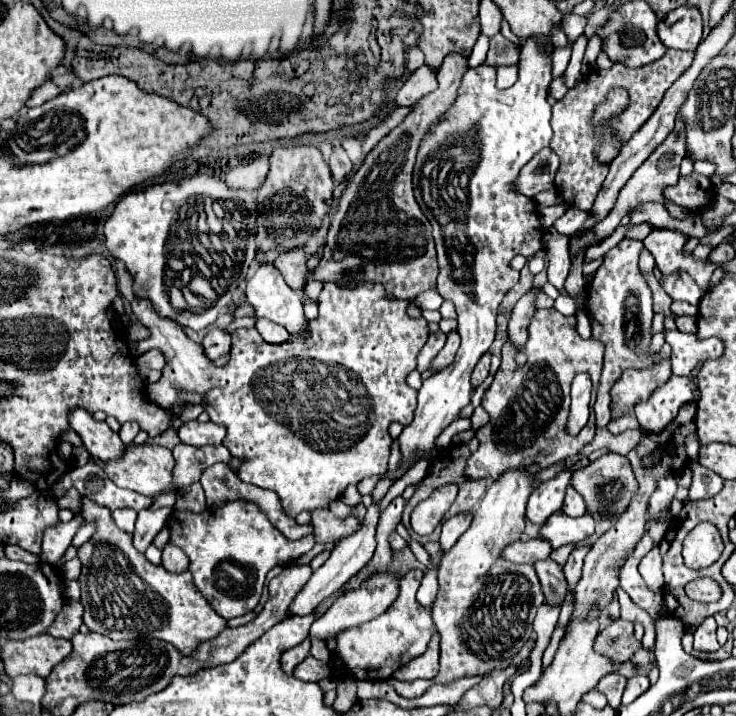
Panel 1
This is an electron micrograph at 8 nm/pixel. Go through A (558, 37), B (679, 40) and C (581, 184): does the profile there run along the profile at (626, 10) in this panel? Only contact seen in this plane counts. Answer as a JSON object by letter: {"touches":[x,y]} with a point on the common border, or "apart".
{"A":"apart","B":{"touches":[659,36]},"C":{"touches":[643,65]}}

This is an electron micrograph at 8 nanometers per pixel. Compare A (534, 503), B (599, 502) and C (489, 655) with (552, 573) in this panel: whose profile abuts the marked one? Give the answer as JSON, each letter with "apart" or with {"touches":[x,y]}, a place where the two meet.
{"A":"apart","B":"apart","C":{"touches":[540,584]}}

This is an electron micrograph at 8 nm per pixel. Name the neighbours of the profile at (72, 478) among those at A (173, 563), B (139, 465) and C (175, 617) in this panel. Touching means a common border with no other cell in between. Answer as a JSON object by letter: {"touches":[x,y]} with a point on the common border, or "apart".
{"A":"apart","B":{"touches":[120,486]},"C":{"touches":[97,503]}}

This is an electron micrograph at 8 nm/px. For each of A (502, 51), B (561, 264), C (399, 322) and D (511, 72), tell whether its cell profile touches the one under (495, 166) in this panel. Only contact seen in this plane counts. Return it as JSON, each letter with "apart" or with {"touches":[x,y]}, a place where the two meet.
{"A":{"touches":[489,65]},"B":{"touches":[542,240]},"C":{"touches":[414,410]},"D":{"touches":[508,86]}}

